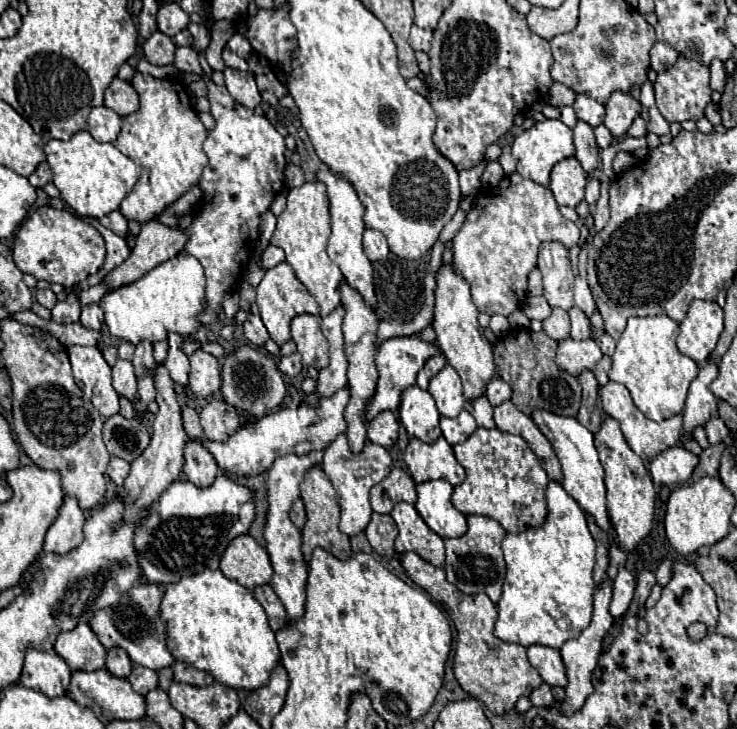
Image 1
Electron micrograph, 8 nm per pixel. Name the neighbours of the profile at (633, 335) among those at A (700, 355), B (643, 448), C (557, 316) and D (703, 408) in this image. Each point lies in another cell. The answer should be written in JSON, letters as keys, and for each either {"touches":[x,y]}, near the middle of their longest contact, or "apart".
{"A":{"touches":[681,352]},"B":{"touches":[636,405]},"C":"apart","D":{"touches":[688,389]}}

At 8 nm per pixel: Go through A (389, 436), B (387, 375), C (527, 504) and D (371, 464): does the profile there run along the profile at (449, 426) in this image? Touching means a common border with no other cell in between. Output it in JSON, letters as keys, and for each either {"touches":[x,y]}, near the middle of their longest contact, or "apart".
{"A":"apart","B":"apart","C":{"touches":[467,438]},"D":"apart"}

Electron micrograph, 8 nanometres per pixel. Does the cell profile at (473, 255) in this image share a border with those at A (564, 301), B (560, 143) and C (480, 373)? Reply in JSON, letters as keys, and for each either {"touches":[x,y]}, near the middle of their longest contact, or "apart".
{"A":{"touches":[550,241]},"B":{"touches":[531,180]},"C":{"touches":[468,284]}}

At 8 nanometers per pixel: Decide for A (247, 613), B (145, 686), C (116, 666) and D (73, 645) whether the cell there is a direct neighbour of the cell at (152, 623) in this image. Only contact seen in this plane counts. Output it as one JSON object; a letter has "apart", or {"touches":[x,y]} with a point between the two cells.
{"A":{"touches":[164,626]},"B":{"touches":[145,666]},"C":{"touches":[124,650]},"D":{"touches":[96,637]}}

